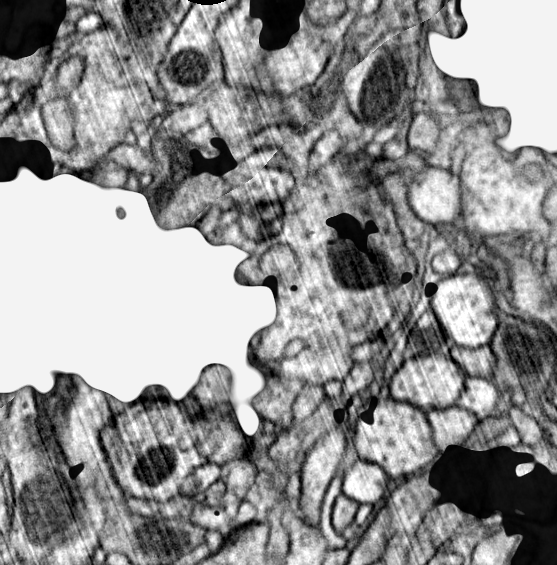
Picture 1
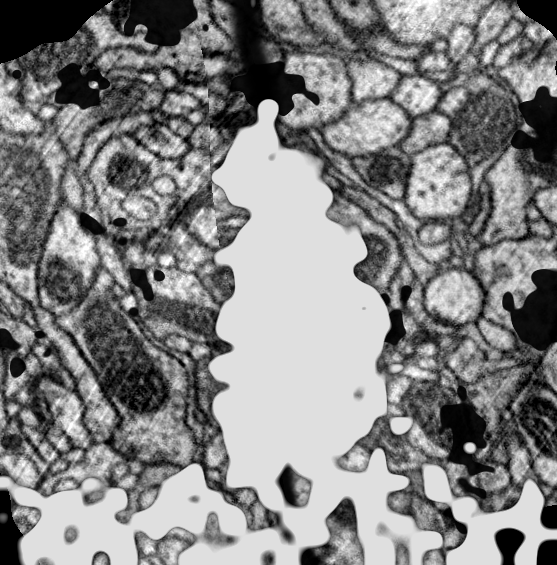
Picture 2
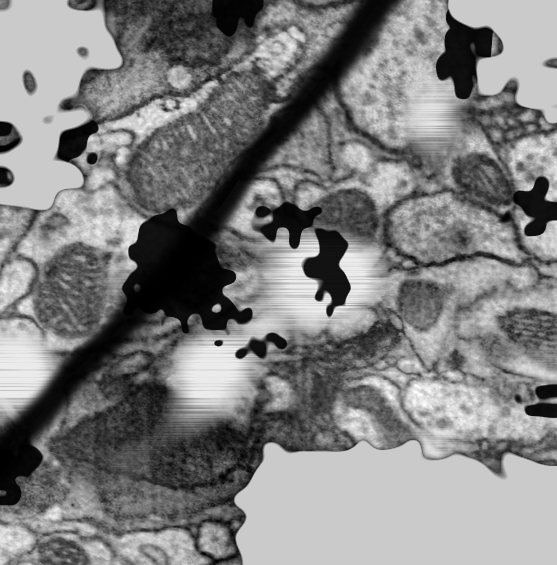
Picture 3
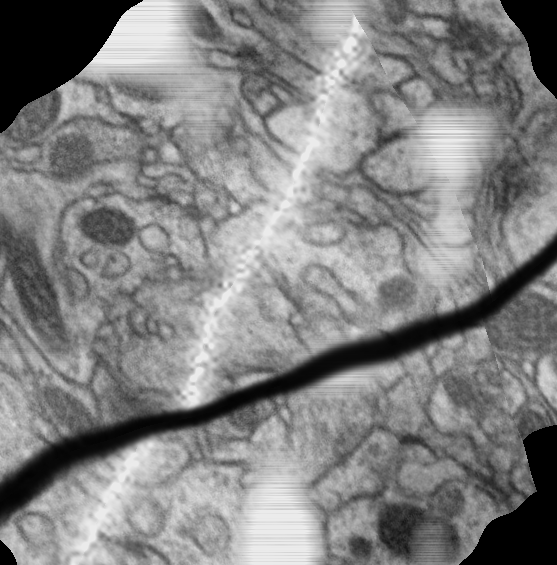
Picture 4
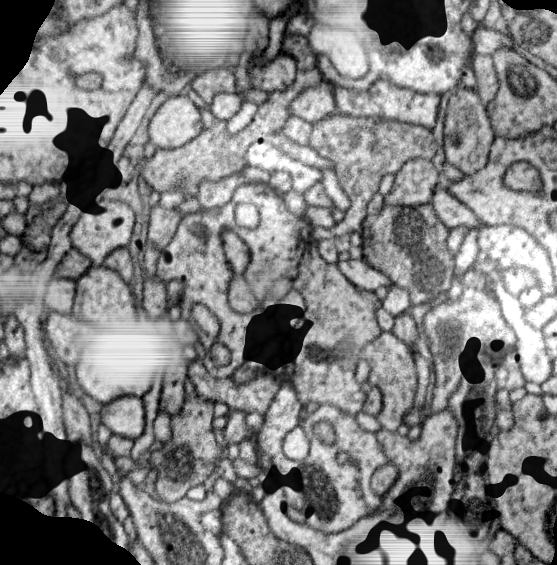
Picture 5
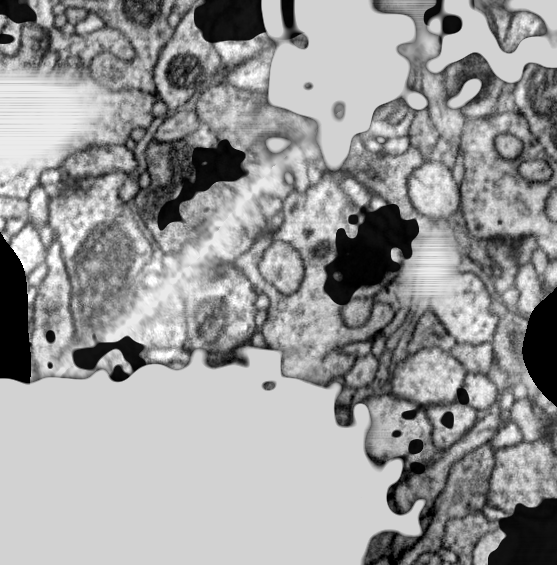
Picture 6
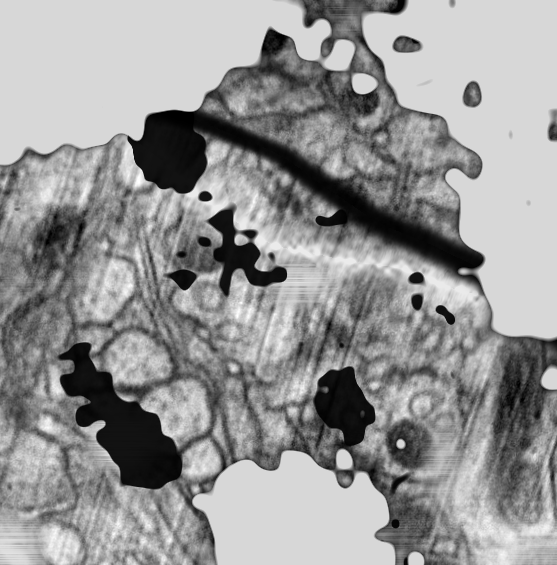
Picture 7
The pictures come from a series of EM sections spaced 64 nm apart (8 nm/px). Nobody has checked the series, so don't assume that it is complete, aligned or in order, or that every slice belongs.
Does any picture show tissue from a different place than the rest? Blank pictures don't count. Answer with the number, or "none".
3

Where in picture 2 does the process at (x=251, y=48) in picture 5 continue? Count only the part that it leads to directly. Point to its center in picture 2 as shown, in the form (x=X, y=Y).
(x=494, y=478)

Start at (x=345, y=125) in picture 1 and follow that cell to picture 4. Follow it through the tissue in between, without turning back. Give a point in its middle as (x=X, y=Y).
(x=407, y=412)

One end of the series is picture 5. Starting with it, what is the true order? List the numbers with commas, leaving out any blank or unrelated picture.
5, 4, 7, 6, 1, 2

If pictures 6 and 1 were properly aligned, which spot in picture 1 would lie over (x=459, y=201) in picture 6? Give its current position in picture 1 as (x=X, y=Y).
(x=457, y=203)

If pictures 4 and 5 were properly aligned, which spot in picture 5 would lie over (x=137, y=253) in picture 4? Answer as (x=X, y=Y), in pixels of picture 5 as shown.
(x=318, y=450)

